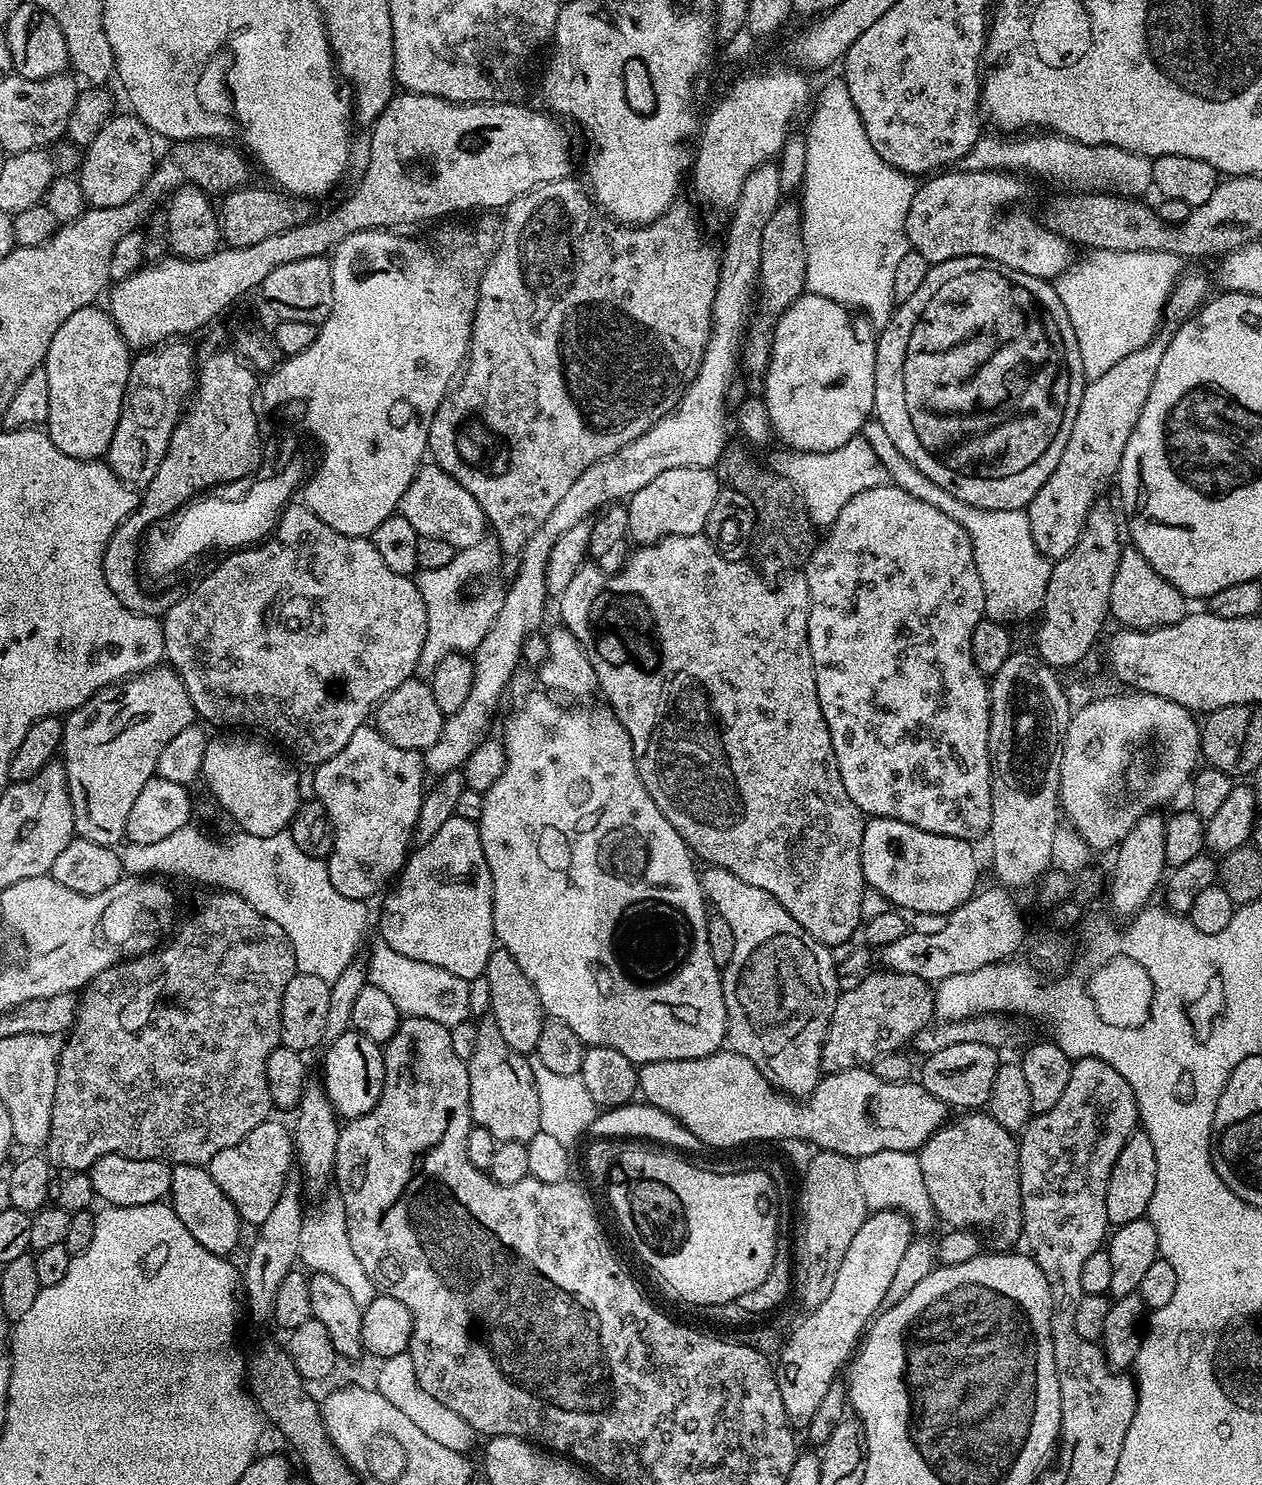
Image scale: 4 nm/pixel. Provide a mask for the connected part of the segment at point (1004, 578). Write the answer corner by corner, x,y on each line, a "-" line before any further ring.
874,418
864,425
862,435
880,453
882,465
889,472
891,483
906,490
906,494
922,498
922,502
930,502
930,506
935,506
942,510
942,514
954,518
954,522
958,522
958,526
962,526
966,534
970,534
978,578
982,578
984,615
987,619
1015,626
1019,620
1028,620
1035,612
1037,615
1043,609
1053,561
1044,556
1042,550
1038,550
1027,511
982,510
978,506
970,506
970,502
962,502
962,498
954,498
950,490
942,490
938,482
922,474
922,470
918,470
914,462
904,458
901,451
896,449
893,439
889,438
882,422

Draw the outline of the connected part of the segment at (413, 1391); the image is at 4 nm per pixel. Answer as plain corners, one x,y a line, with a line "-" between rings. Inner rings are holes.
408,1351
380,1360
378,1366
380,1369
377,1370
374,1381
376,1391
382,1394
382,1398
386,1398
386,1402
398,1406
398,1410
402,1410
402,1414
406,1414
406,1418
410,1418
410,1422
414,1422
414,1426
422,1430
422,1434
434,1438
434,1442
442,1442
442,1446
461,1450
468,1450
468,1447
478,1440
477,1432
470,1426
470,1422
466,1422
466,1418
454,1414
450,1406
442,1406
442,1402
438,1402
434,1394
426,1394
426,1390
422,1390
422,1386
416,1380
414,1364
410,1362

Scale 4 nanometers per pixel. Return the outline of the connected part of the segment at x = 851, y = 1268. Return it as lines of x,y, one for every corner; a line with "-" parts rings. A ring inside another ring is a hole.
876,1210
869,1214
862,1226
858,1226
858,1234
854,1234
842,1258
842,1266
838,1266
838,1275
826,1302
811,1309
808,1317
793,1330
792,1337
785,1339
774,1371
778,1394
782,1394
782,1406
793,1429
807,1429
818,1406
822,1406
822,1398
826,1398
826,1390
837,1383
840,1367
842,1372
870,1321
884,1304
886,1290
890,1290
890,1282
902,1263
902,1254
906,1254
906,1246
910,1246
913,1238
912,1222
903,1212

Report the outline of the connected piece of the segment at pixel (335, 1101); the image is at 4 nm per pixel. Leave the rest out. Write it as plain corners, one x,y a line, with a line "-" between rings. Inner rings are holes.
349,1030
342,1033
337,1040
331,1041
323,1052
322,1081
325,1094
335,1108
337,1117
351,1118
369,1112
378,1102
384,1085
384,1054
381,1045
375,1044
358,1031

